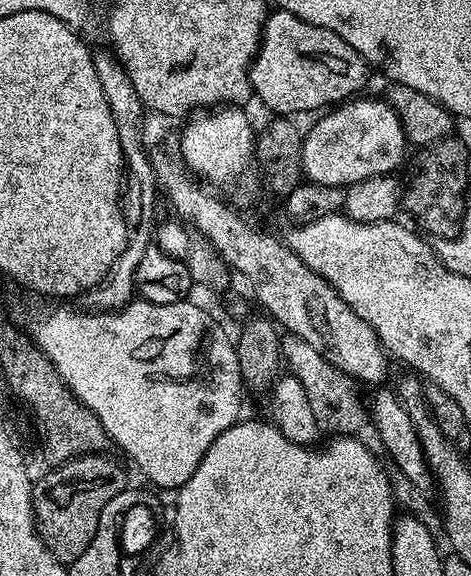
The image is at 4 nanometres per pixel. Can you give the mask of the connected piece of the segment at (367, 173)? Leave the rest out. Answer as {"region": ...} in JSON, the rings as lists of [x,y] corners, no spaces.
{"region":[[[353,97],[321,114],[321,119],[306,131],[302,165],[307,182],[347,189],[375,175],[392,175],[403,161],[406,140],[400,115],[387,102],[364,98]]]}

